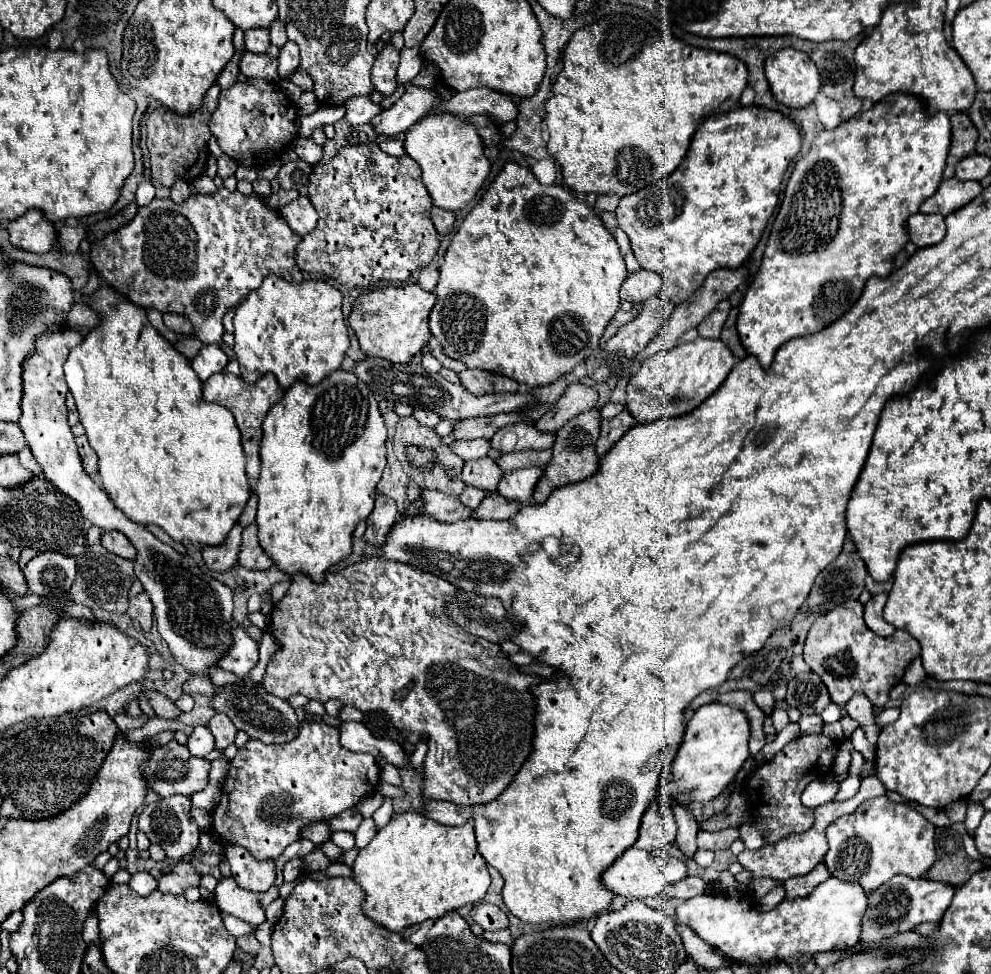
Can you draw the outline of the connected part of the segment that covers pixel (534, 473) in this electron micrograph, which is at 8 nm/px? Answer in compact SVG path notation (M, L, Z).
M526 467L526 469L514 469L510 473L504 473L498 483L498 493L506 499L528 503L532 499L540 473L542 473L540 467Z

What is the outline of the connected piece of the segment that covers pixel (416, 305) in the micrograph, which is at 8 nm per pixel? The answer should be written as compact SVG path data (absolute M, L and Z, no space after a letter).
M408 283L404 287L374 289L354 301L348 323L356 331L360 349L368 357L382 357L392 363L408 363L432 337L428 315L434 307L434 301L436 297L428 291L422 291L416 283Z

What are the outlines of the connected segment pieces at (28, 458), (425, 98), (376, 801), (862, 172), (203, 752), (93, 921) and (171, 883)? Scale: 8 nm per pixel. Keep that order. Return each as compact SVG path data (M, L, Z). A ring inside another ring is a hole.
M24 447L24 449L18 453L18 457L20 457L20 463L22 463L26 469L32 469L36 475L40 473L40 465L36 465L36 459L32 457L32 451L30 451L28 447Z
M408 85L406 93L386 111L370 121L376 135L398 137L406 133L424 113L428 113L438 103L438 95L430 89Z
M375 792L373 795L368 796L367 798L364 797L363 800L361 800L357 805L356 809L364 815L364 817L371 817L380 807L383 801L383 796L379 792Z
M894 93L878 101L870 111L858 113L836 129L822 131L814 137L808 155L796 163L788 179L762 265L740 305L736 323L740 341L750 355L758 357L762 367L770 367L782 343L822 331L844 315L858 301L864 283L872 275L886 277L890 273L892 267L886 265L888 257L894 257L908 243L908 217L918 213L920 203L940 185L948 157L950 131L946 113L928 117L918 97Z
M196 727L188 737L186 747L194 757L206 757L212 751L212 733L208 733L208 727Z
M90 913L84 921L84 941L94 941L96 945L100 945L98 941L98 919L96 919L96 913Z
M186 861L176 863L170 873L158 879L158 889L172 895L184 895L188 887L198 887L198 885L200 885L200 873L196 871L194 865Z

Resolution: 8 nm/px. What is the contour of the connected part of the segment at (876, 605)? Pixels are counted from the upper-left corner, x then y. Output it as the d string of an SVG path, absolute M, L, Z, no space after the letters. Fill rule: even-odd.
M880 593L880 595L874 595L864 607L866 607L866 611L864 611L864 621L866 621L866 625L872 629L872 631L876 631L880 637L890 637L896 629L892 627L892 625L888 625L886 621L884 621L884 617L882 617L882 609L884 609L884 605L886 605L886 599L888 599L888 595L886 593Z

